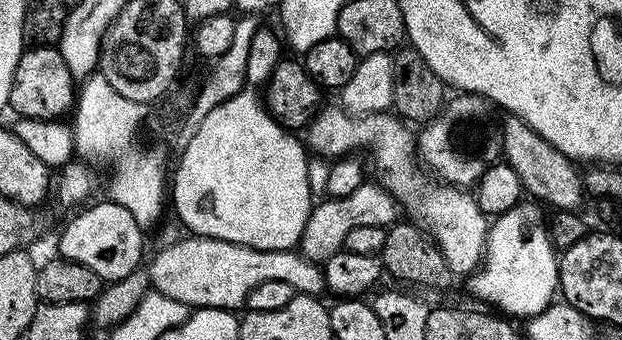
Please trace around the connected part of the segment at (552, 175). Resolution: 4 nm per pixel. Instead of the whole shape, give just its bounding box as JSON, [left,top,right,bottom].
[500,114,584,211]

